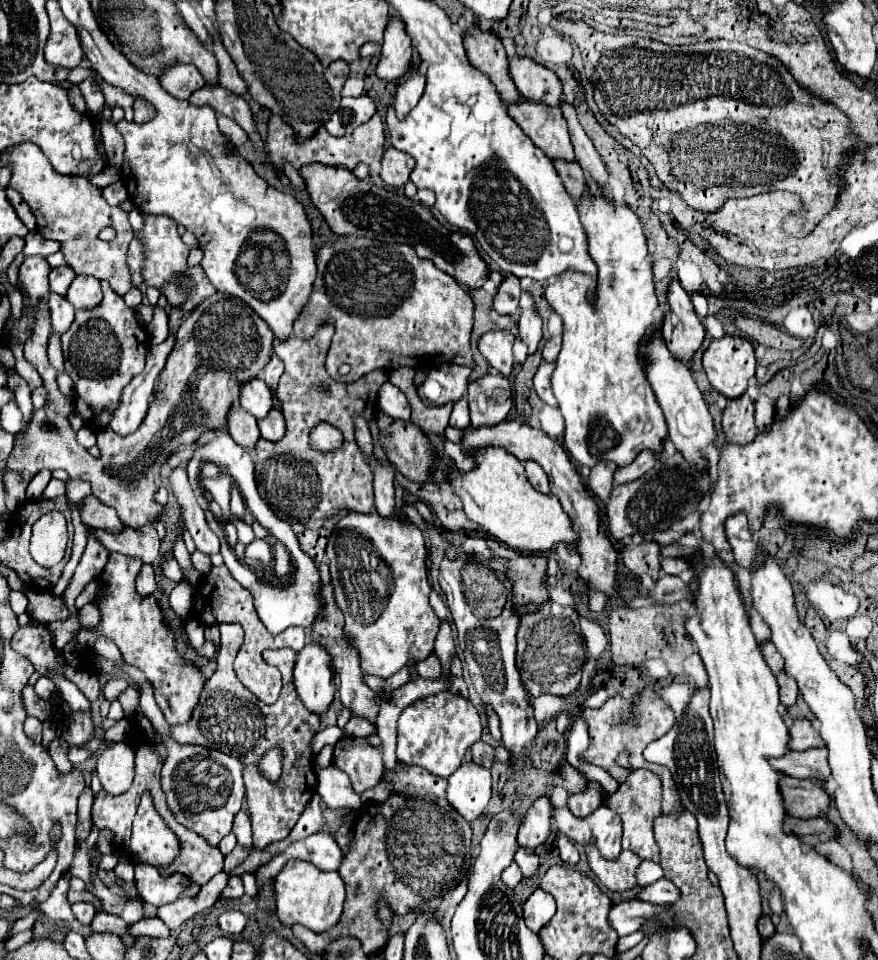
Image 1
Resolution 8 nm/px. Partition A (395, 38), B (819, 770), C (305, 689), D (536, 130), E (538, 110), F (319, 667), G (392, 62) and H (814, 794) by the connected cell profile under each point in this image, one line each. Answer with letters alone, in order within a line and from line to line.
A G
B
C F
D E
H

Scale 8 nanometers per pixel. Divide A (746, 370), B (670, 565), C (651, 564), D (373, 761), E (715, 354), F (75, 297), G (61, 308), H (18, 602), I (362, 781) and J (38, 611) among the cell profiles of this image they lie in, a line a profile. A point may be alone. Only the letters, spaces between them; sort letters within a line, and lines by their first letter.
A E
B
C
D I
F
G
H
J

